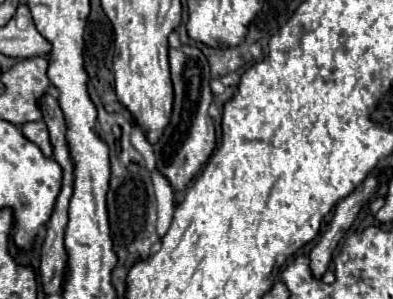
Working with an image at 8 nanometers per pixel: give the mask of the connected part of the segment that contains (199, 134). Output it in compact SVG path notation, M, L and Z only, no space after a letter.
M182 45L180 49L170 49L170 71L174 85L174 109L170 125L158 143L154 143L156 169L168 179L174 193L182 193L202 165L210 159L216 147L216 129L208 115L208 107L214 99L210 91L210 67L200 49Z

